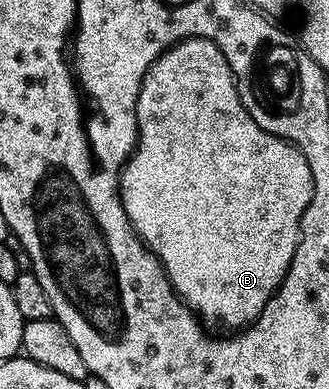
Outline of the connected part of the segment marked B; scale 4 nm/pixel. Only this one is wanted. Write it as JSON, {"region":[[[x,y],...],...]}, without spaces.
{"region":[[[183,38],[158,56],[145,74],[143,84],[139,88],[137,145],[121,168],[119,193],[121,206],[125,209],[133,233],[161,261],[161,266],[171,280],[177,295],[206,323],[218,322],[219,325],[226,326],[226,331],[237,332],[253,325],[253,321],[261,315],[263,308],[287,276],[289,265],[295,256],[297,241],[301,238],[301,217],[311,204],[313,181],[311,168],[305,157],[301,155],[301,151],[292,142],[286,142],[285,139],[277,138],[271,132],[264,130],[247,112],[241,94],[237,91],[237,79],[234,78],[227,64],[227,56],[223,56],[221,49],[209,38]]]}

